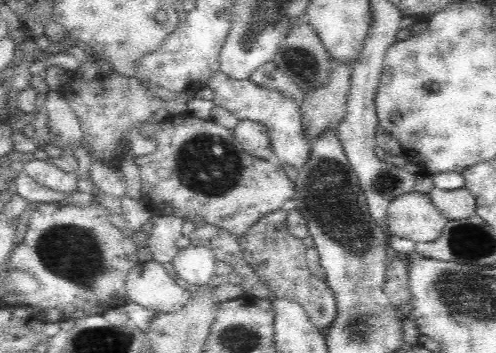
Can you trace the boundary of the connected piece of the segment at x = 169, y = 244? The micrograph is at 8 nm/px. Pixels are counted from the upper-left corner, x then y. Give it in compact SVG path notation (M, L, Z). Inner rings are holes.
M154 216L154 228L146 238L146 244L152 250L154 260L162 262L164 266L170 266L174 256L180 252L180 248L176 246L178 236L182 236L182 226L184 226L184 218L178 216Z

